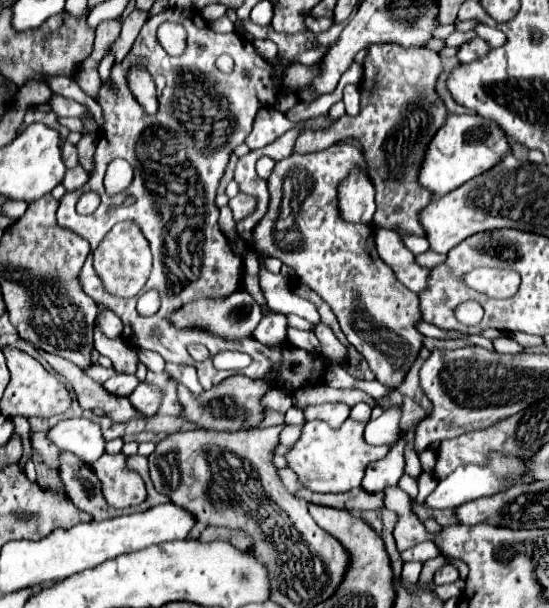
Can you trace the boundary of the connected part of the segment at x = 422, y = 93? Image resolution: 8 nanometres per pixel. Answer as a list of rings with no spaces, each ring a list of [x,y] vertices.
[[[372,44],[362,67],[360,112],[356,116],[344,114],[324,130],[304,130],[294,144],[294,152],[310,154],[330,148],[338,140],[356,138],[362,146],[368,176],[376,188],[376,228],[426,236],[418,214],[434,200],[434,194],[418,186],[418,166],[422,164],[422,154],[426,154],[430,138],[434,138],[448,118],[448,108],[436,92],[436,80],[442,72],[440,54],[430,48]]]

